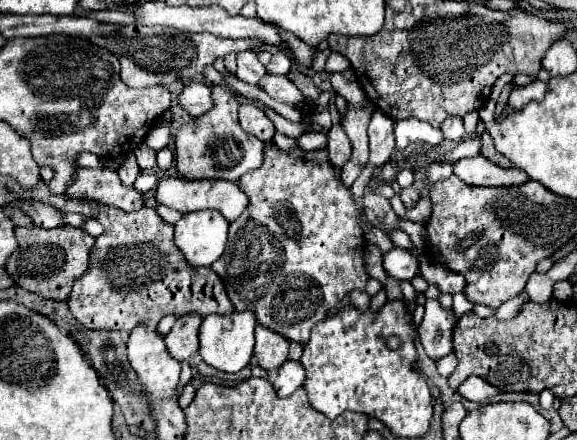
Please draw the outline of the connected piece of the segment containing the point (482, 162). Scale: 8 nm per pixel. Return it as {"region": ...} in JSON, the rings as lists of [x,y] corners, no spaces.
{"region":[[[482,154],[474,158],[462,158],[454,164],[454,174],[470,186],[518,186],[528,182],[528,176],[520,168],[500,168]]]}

